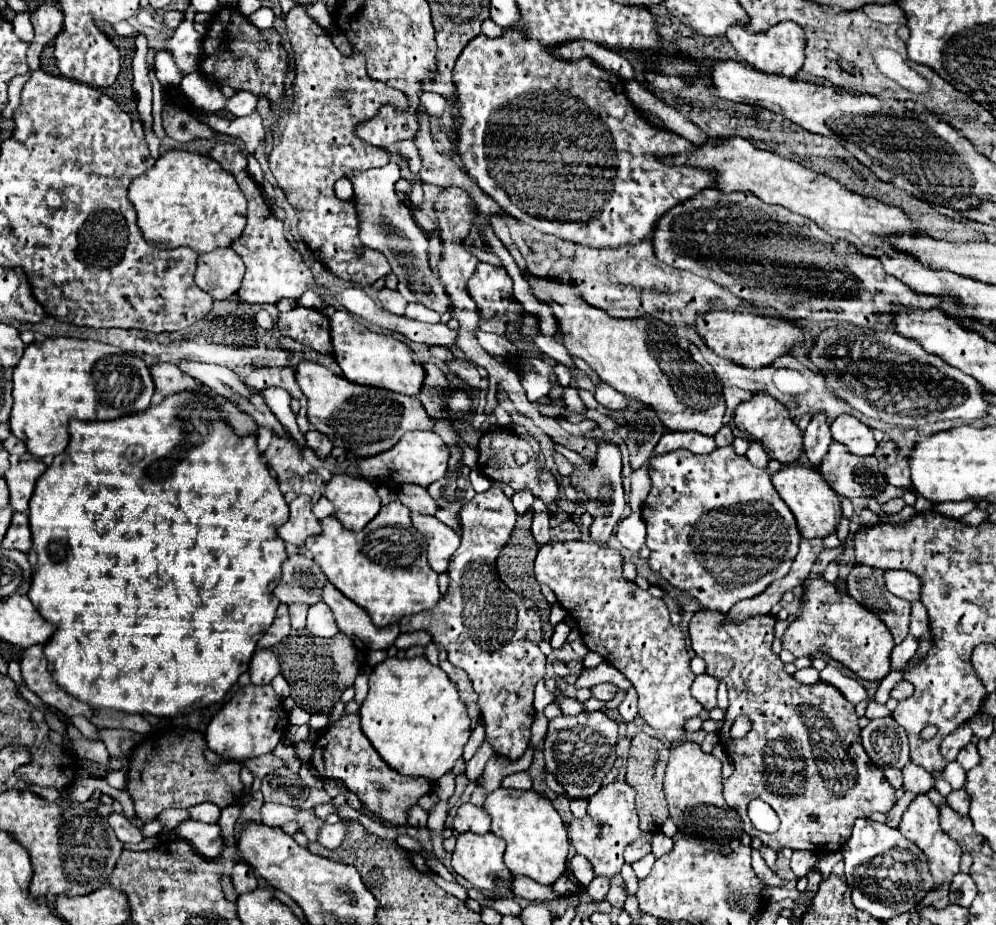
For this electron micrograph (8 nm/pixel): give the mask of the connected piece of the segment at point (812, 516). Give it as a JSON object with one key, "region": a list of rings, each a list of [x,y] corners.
{"region":[[[790,465],[780,469],[778,473],[772,475],[772,483],[784,503],[790,507],[798,521],[798,531],[804,539],[824,539],[832,535],[842,519],[842,509],[840,509],[840,497],[828,487],[828,483],[820,477],[820,473],[812,467],[800,467],[800,465]]]}

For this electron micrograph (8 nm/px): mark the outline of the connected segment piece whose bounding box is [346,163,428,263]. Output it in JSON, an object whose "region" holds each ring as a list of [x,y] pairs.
{"region":[[[388,163],[380,169],[366,169],[366,171],[352,171],[346,177],[354,185],[354,205],[360,217],[360,241],[368,249],[376,249],[394,263],[416,263],[416,251],[428,251],[426,233],[416,225],[412,211],[404,205],[396,191],[394,183],[400,179],[400,169],[396,163]]]}

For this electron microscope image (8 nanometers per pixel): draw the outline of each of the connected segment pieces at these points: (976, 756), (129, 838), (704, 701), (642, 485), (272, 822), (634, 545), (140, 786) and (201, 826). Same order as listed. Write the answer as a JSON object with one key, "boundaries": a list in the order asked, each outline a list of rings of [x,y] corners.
{"boundaries":[[[[974,743],[966,745],[966,747],[958,753],[958,759],[956,759],[956,761],[958,761],[966,771],[970,771],[972,767],[976,767],[978,761],[980,761],[980,753],[978,753],[976,745],[974,745]]],[[[110,813],[108,823],[116,831],[116,835],[122,843],[140,843],[144,839],[142,831],[138,827],[134,827],[122,813]]],[[[706,673],[698,675],[696,681],[692,683],[692,695],[706,711],[712,711],[716,707],[716,691],[718,691],[718,681]]],[[[646,461],[640,469],[636,469],[632,473],[632,491],[630,491],[632,511],[640,511],[642,503],[644,503],[644,497],[648,495],[648,489],[652,487],[650,477],[648,477],[648,465],[650,465],[650,461]]],[[[264,803],[262,805],[262,825],[268,827],[280,827],[288,821],[294,821],[296,809],[288,805],[276,805],[276,803]]],[[[630,513],[628,517],[624,517],[622,523],[618,525],[616,537],[620,539],[620,543],[628,551],[638,553],[640,547],[644,545],[644,541],[646,541],[646,525],[644,525],[642,515],[640,513]]],[[[166,727],[148,733],[130,753],[130,769],[126,791],[134,801],[136,815],[150,823],[168,807],[192,807],[204,803],[206,799],[216,803],[220,809],[238,803],[242,797],[240,763],[224,761],[220,765],[210,765],[204,759],[204,735],[188,727]]],[[[184,821],[174,829],[180,839],[190,841],[190,845],[204,855],[206,859],[214,859],[224,851],[224,839],[218,823],[202,823],[202,821]]]]}

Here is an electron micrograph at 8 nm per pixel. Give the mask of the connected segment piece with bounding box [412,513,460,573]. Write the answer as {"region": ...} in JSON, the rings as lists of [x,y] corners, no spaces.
{"region":[[[412,513],[414,527],[428,541],[428,563],[436,573],[446,573],[452,555],[460,547],[460,535],[454,529],[440,523],[436,517]]]}

